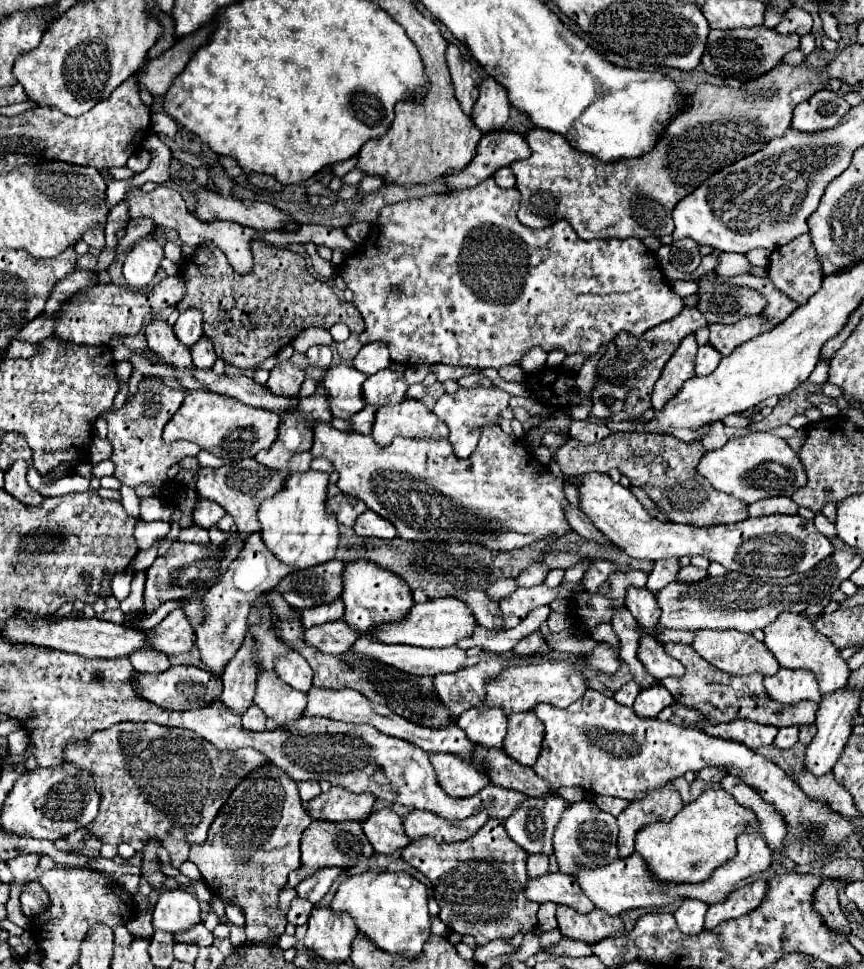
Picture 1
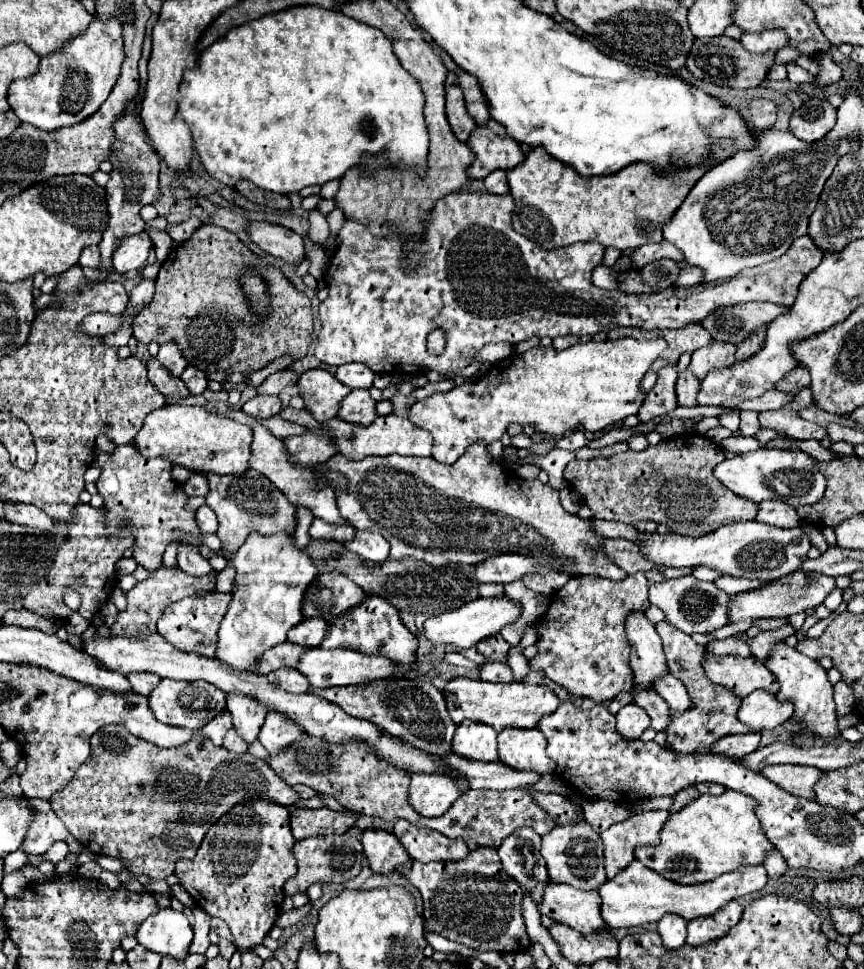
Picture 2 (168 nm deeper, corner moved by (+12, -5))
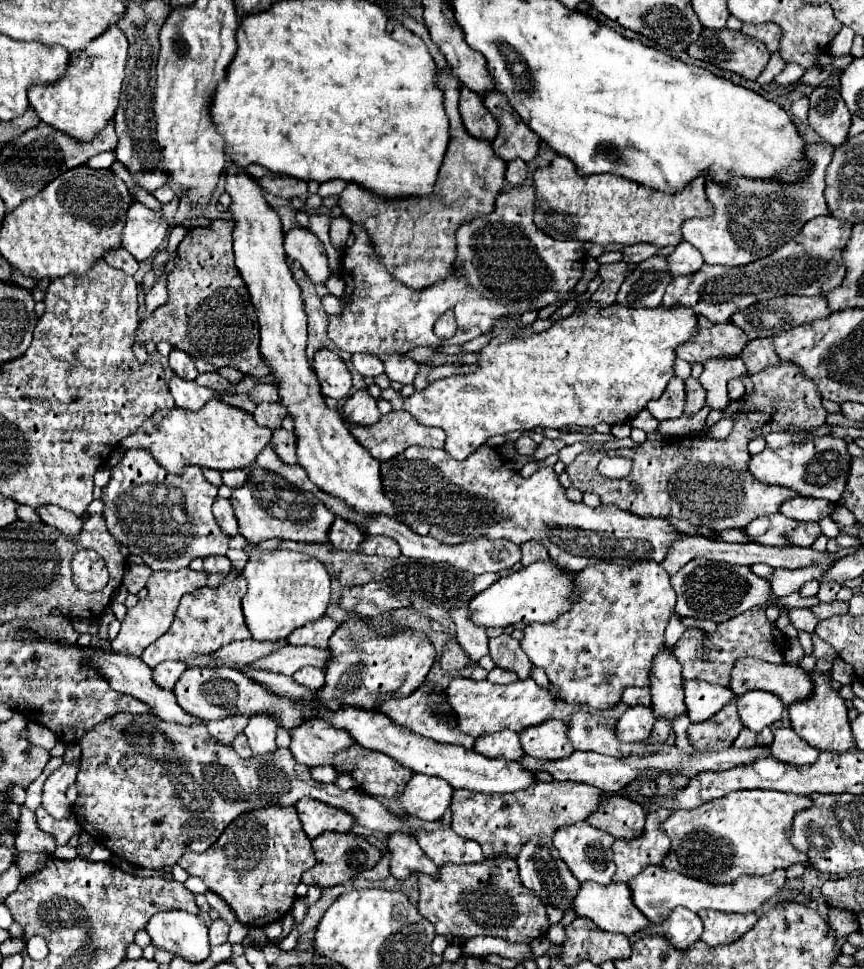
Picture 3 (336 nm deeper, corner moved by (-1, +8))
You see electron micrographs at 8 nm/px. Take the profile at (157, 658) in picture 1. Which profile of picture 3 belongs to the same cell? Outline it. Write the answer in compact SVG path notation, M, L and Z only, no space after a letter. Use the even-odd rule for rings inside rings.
M165 660L153 668L153 680L165 690L173 690L173 684L181 678L181 674L185 670L187 670L187 666L183 662Z

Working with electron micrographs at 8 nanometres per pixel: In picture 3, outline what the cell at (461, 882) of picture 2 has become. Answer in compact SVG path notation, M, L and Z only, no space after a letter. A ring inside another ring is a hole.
M509 856L485 858L479 864L445 864L437 876L419 876L419 912L449 940L495 936L507 942L531 944L549 928L549 916L543 900L529 892L519 876L517 862Z

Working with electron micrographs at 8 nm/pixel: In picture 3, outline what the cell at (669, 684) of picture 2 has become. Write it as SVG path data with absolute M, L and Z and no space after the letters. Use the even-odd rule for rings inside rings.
M685 680L683 690L685 690L685 706L691 722L707 720L733 698L733 692L727 686L709 684L703 680Z

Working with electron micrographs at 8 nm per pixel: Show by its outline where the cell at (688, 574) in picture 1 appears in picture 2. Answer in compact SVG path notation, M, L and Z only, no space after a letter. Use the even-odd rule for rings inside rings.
M680 577L680 579L668 579L662 583L650 585L650 603L660 607L666 615L666 621L682 629L684 633L710 633L714 629L720 629L728 625L728 601L732 595L724 593L710 581L700 581L696 577Z

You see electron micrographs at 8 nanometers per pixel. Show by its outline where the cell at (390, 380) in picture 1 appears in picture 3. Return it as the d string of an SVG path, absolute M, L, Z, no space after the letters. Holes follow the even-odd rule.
M361 388L351 398L347 398L347 402L343 404L343 414L349 422L363 426L371 426L381 418L377 400L367 392L367 388Z

